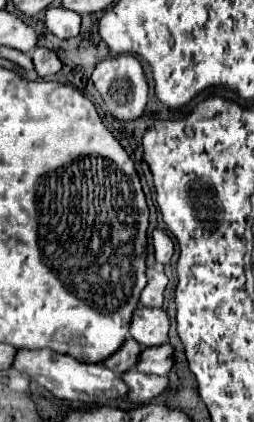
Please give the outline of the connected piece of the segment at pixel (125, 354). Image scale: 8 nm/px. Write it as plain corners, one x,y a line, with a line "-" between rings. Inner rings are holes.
129,337
127,343
123,343
121,351
113,353
107,361
103,361
103,365
109,367
111,371
117,371
119,375
123,375
123,373
131,371
133,367
137,367
139,357
141,357
141,345
133,337

